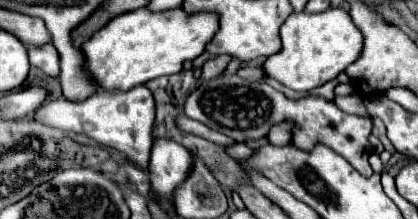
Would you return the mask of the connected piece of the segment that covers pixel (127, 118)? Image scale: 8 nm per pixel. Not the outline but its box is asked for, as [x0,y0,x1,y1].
[36,84,154,172]

